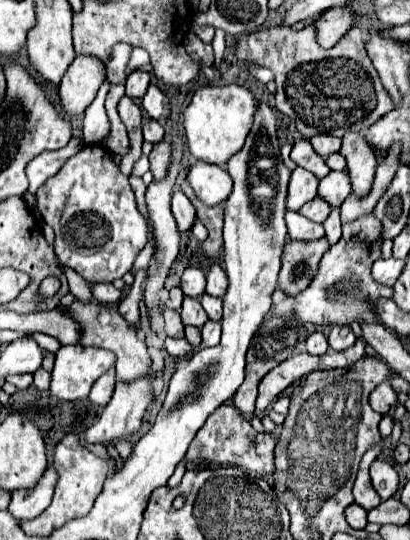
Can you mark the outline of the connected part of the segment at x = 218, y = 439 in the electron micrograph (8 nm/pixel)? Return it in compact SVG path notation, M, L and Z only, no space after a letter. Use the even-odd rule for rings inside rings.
M225 402L201 426L199 434L193 438L193 442L189 446L189 452L187 452L187 458L185 460L203 458L207 462L241 466L243 470L247 470L251 474L265 476L265 474L273 474L275 472L273 470L275 468L275 464L273 464L273 448L275 448L275 440L271 438L271 434L259 434L259 432L255 432L255 428L251 426L251 422L247 418L243 418L231 406L231 402Z

